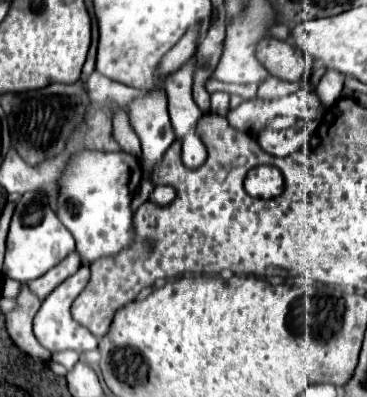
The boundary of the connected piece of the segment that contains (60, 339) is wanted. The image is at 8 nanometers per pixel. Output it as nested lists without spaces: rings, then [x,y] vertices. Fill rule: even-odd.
[[[80,265],[80,269],[68,277],[64,283],[60,283],[42,303],[40,311],[36,313],[34,317],[34,337],[36,341],[46,347],[50,353],[60,353],[60,351],[66,351],[66,349],[72,349],[72,351],[90,351],[90,349],[96,349],[98,347],[98,339],[82,325],[78,325],[72,315],[70,315],[70,305],[74,301],[74,297],[78,297],[78,293],[86,287],[88,283],[88,277],[90,277],[90,269],[88,265]]]

